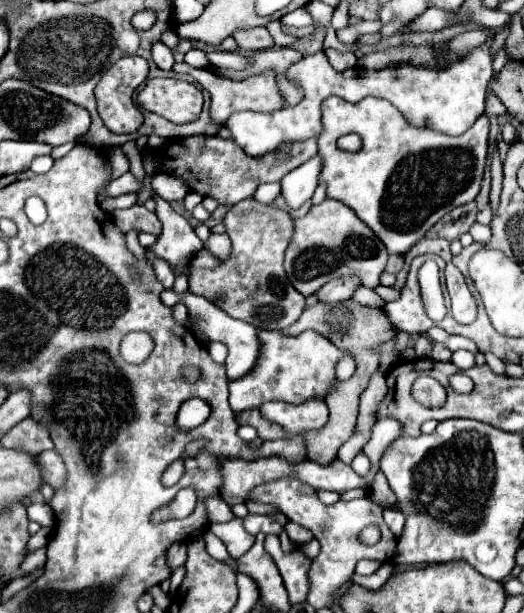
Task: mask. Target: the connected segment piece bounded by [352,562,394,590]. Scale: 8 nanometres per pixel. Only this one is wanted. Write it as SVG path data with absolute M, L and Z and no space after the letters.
M386 562L386 564L382 564L380 570L378 570L376 574L372 574L372 576L362 578L362 576L354 574L354 576L352 576L352 582L354 582L354 584L360 584L360 586L364 586L364 588L368 588L368 590L380 590L380 588L384 586L384 582L392 576L392 570L394 570L394 564L392 564L392 562Z

